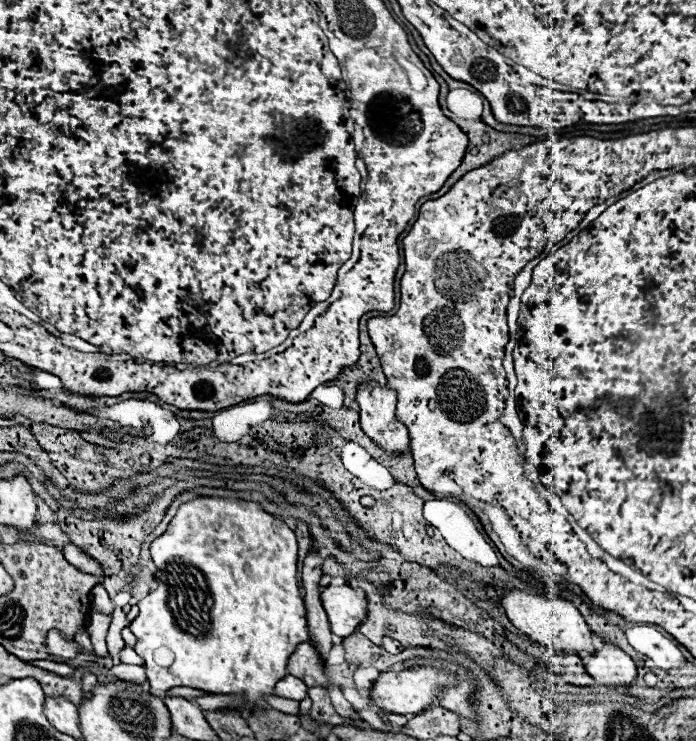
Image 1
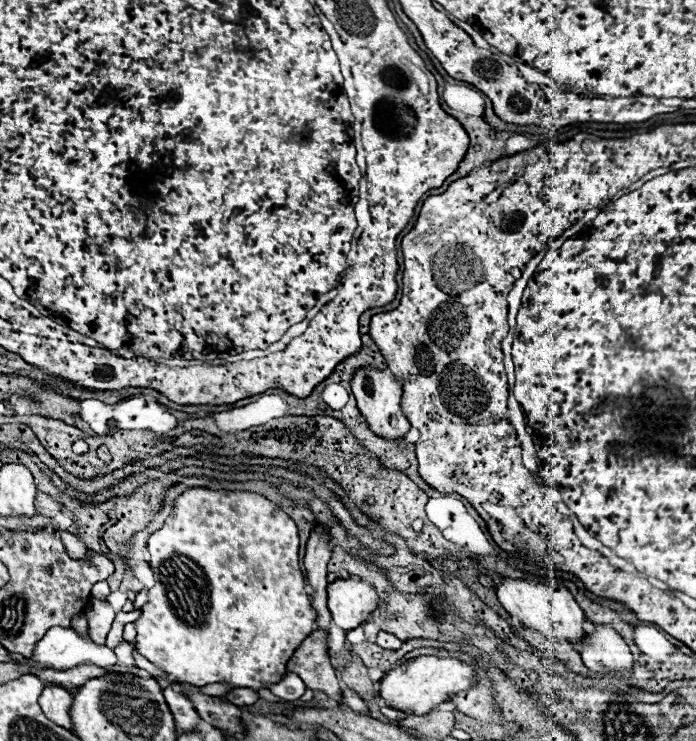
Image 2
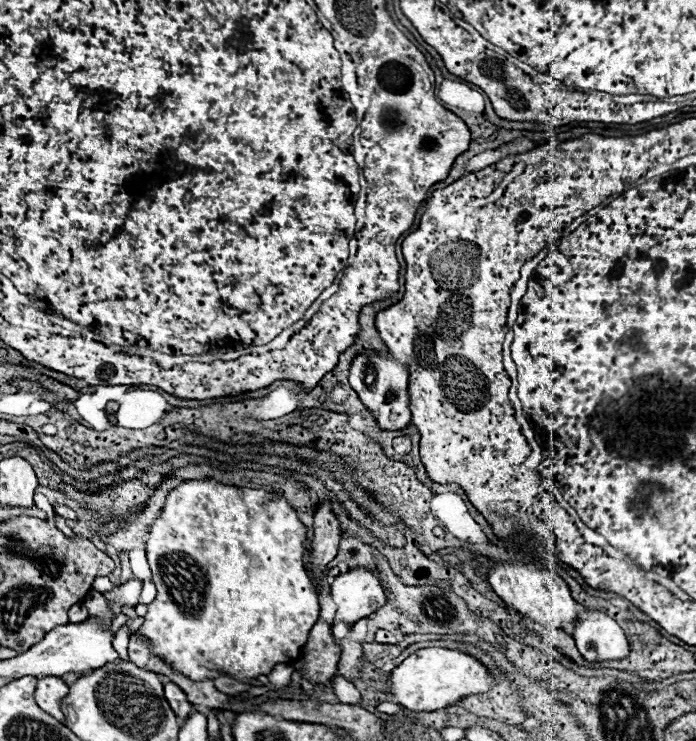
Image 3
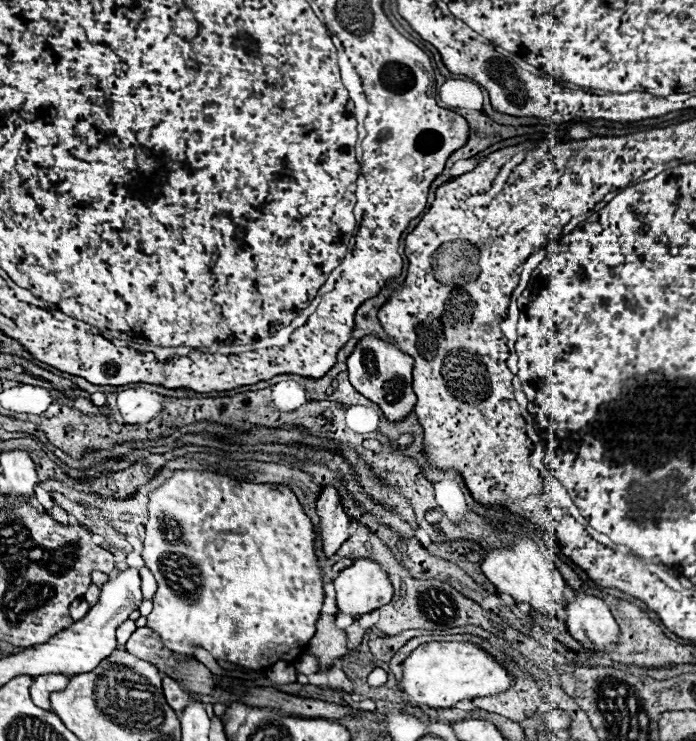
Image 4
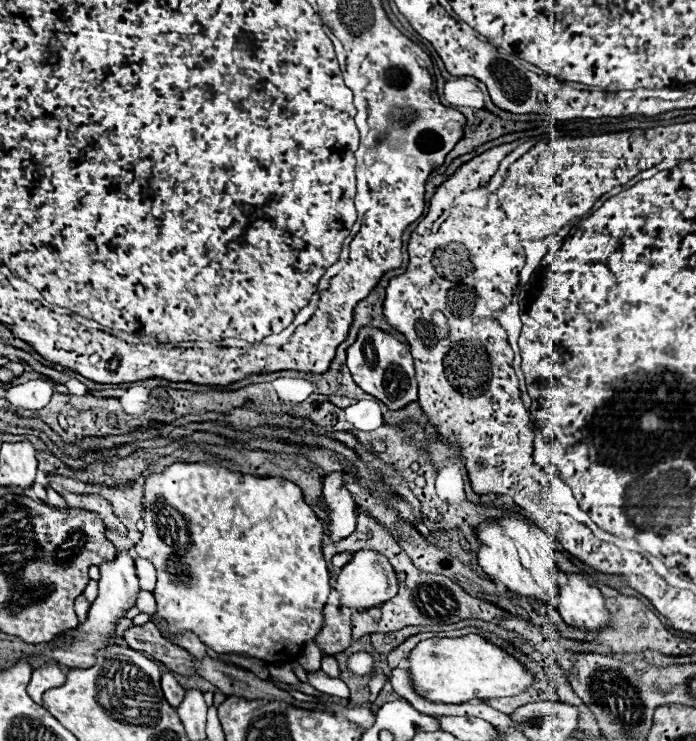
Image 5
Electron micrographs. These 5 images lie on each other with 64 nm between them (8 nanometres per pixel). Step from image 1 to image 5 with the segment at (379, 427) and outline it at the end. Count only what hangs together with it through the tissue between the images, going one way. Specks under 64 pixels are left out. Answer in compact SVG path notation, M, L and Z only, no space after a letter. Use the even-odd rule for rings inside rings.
M364 326L358 332L356 342L348 348L348 360L346 360L354 382L368 394L376 396L380 402L384 402L390 410L398 410L408 406L418 398L418 382L414 372L414 358L410 354L410 348L396 338L394 334Z

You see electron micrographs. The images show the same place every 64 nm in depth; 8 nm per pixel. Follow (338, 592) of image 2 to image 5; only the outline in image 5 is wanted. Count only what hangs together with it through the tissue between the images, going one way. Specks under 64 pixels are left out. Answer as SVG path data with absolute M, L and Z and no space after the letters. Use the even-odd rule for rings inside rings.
M358 550L352 554L352 560L342 568L340 576L336 578L336 590L342 592L340 606L366 610L372 606L382 606L384 602L392 600L392 596L396 596L398 592L398 578L384 554L376 550Z

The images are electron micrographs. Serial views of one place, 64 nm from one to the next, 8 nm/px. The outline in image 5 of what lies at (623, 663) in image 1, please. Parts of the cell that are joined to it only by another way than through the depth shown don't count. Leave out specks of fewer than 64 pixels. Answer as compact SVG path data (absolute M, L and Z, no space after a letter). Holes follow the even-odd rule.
M558 568L558 602L558 610L570 626L594 630L608 622L604 598L586 574L566 574Z

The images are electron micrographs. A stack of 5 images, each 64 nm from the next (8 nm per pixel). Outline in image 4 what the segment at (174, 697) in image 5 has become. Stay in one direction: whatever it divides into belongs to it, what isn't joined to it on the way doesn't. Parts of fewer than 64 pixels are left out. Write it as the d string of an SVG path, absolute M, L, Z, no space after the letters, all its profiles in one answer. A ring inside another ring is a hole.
M164 676L162 686L164 686L164 696L166 696L168 704L170 704L176 712L180 712L180 710L190 702L190 694L184 692L184 690L180 688L180 684L178 684L176 680L172 680L170 676Z

